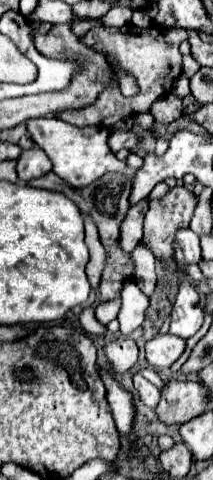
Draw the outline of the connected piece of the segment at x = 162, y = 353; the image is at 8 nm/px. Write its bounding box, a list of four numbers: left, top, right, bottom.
[146,333,186,371]

